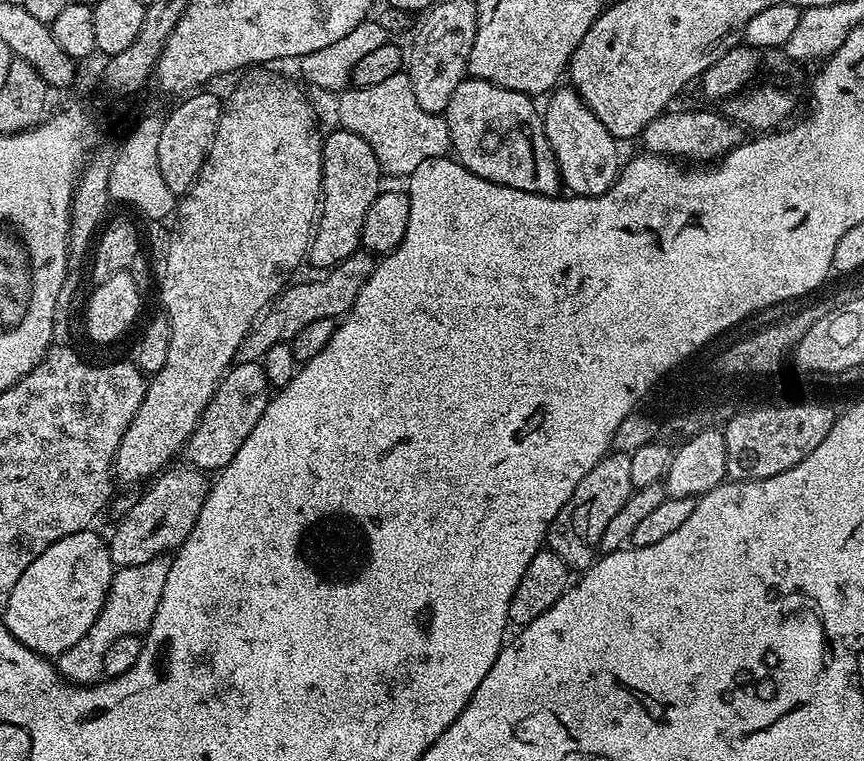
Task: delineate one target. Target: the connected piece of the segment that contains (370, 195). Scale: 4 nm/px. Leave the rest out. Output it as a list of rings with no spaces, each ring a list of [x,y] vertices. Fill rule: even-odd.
[[[335,130],[322,140],[322,182],[320,183],[320,207],[318,219],[314,225],[314,235],[310,245],[310,264],[323,270],[331,270],[342,263],[350,254],[361,247],[360,235],[366,210],[370,202],[378,198],[382,190],[380,176],[382,169],[370,142],[353,132]]]

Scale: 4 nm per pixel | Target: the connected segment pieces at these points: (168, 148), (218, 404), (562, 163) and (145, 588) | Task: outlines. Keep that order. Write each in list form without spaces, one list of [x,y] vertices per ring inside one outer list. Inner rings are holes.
[[[197,90],[185,95],[177,103],[181,104],[164,116],[162,138],[158,141],[158,170],[162,170],[162,179],[177,198],[183,198],[194,186],[218,130],[222,100],[208,91],[212,90]]]
[[[236,362],[224,373],[216,393],[210,398],[206,410],[200,416],[196,429],[190,434],[186,445],[187,463],[205,474],[219,473],[232,461],[234,454],[250,438],[250,430],[262,418],[270,399],[270,385],[264,373],[263,363]]]
[[[557,87],[547,100],[548,105],[542,108],[544,130],[560,168],[561,185],[568,188],[567,191],[573,196],[600,196],[610,190],[622,167],[616,137],[606,130],[606,126],[602,126],[575,88]]]
[[[167,555],[156,556],[150,562],[133,568],[116,568],[112,574],[110,590],[106,594],[106,602],[90,630],[77,644],[70,646],[60,656],[55,657],[56,671],[65,680],[81,686],[91,686],[104,676],[104,659],[106,650],[110,650],[110,642],[127,636],[140,636],[147,632],[154,618],[154,610],[158,610],[158,602],[162,598],[162,589],[166,586],[166,574],[170,574],[171,559]]]

